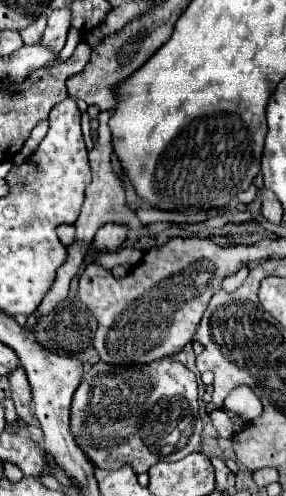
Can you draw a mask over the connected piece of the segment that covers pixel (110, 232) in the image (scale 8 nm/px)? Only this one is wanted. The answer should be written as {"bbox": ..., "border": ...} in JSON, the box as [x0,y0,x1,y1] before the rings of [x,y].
{"bbox":[91,222,127,250],"border":[[[109,222],[99,228],[95,234],[95,240],[91,244],[91,250],[115,250],[123,244],[127,238],[127,226],[121,222]]]}

